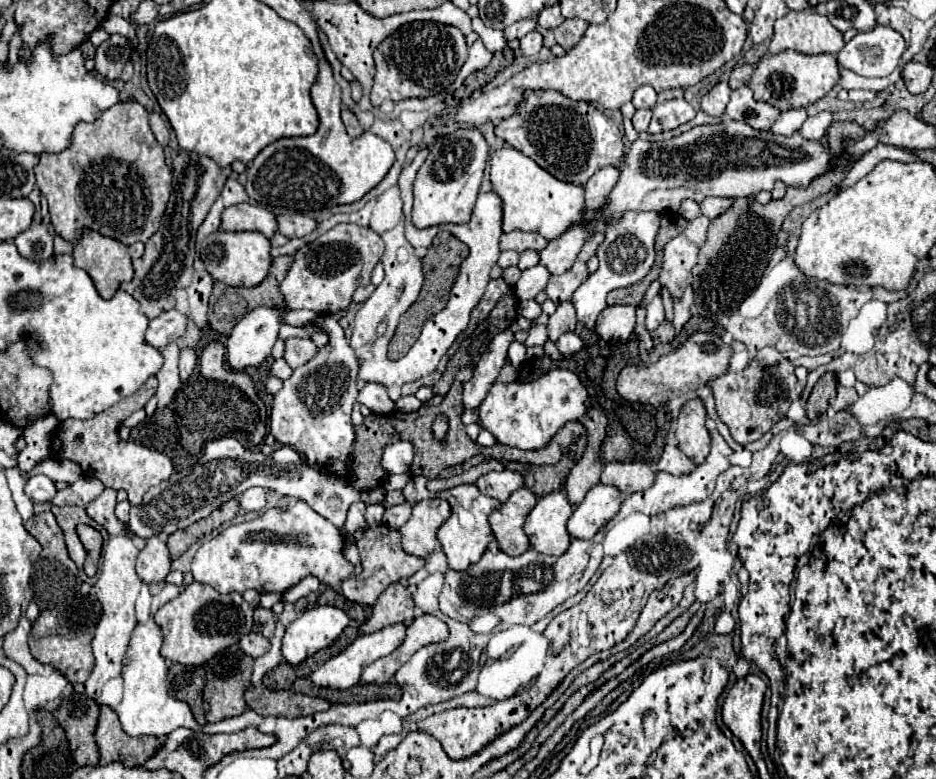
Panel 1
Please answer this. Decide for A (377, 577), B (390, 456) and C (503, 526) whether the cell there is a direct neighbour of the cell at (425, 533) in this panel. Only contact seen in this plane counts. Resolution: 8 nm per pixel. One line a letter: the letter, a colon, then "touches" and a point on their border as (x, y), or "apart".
A: touches (405, 550)
B: apart
C: apart

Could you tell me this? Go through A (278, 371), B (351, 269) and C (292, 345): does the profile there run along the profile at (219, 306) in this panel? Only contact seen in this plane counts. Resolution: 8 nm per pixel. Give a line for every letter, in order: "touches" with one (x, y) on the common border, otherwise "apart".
A: apart
B: touches (282, 280)
C: apart

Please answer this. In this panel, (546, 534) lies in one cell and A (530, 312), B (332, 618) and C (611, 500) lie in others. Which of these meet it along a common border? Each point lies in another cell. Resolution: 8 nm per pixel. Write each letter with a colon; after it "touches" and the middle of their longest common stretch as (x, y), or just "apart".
A: apart
B: apart
C: touches (567, 521)

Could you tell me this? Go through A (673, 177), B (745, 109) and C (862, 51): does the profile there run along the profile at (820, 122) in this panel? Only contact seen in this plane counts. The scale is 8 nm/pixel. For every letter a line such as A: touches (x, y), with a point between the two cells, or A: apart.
A: touches (810, 140)
B: apart
C: apart

